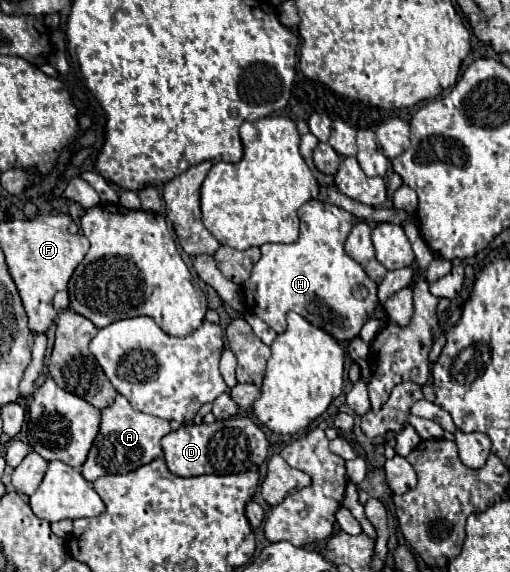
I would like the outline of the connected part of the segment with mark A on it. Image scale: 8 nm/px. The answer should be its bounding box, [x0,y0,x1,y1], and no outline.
[82,395,170,483]

